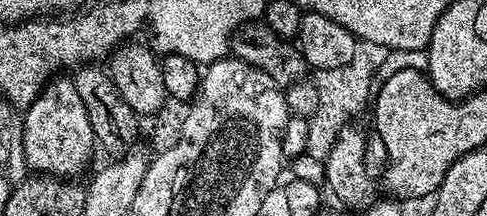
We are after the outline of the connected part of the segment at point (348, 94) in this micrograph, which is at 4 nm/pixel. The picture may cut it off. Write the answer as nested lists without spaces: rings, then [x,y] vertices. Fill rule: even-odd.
[[[365,40],[362,41],[361,51],[355,56],[353,62],[336,69],[317,70],[314,73],[313,81],[317,88],[319,104],[316,114],[308,121],[310,128],[306,153],[309,156],[318,160],[326,159],[340,129],[352,121],[350,120],[352,114],[364,102],[367,86],[369,87],[369,83],[372,83],[375,70],[383,63],[389,51],[390,48],[387,46]]]

